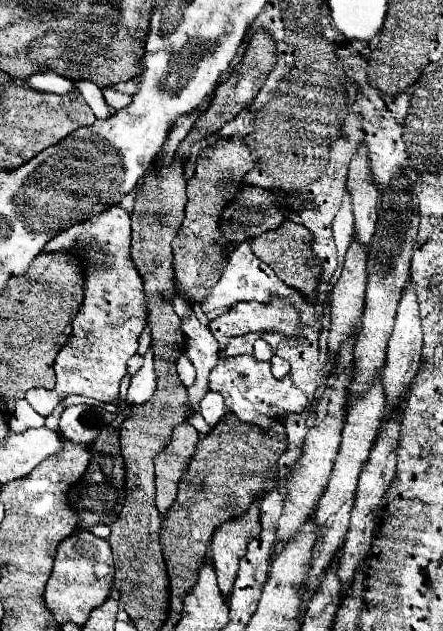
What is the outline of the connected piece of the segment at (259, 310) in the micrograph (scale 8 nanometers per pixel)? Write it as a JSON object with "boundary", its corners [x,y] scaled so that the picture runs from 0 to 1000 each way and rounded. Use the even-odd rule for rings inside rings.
{"boundary":[[[634,477],[616,480],[535,480],[508,499],[481,506],[472,515],[476,531],[494,544],[494,556],[512,550],[521,531],[553,531],[562,525],[630,525],[639,531],[666,534],[675,525],[675,496],[657,483],[639,483]]]}

